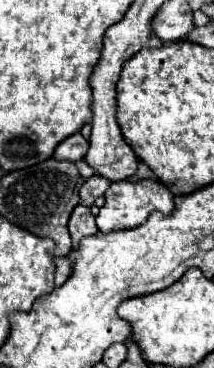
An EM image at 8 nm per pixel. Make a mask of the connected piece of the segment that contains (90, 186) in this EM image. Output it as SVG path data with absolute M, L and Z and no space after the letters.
M95 173L93 177L89 177L89 179L83 183L83 187L81 187L81 191L79 191L81 203L87 205L87 207L93 207L93 205L95 205L95 199L101 197L101 195L109 189L109 185L111 185L111 181L109 181L107 177Z

